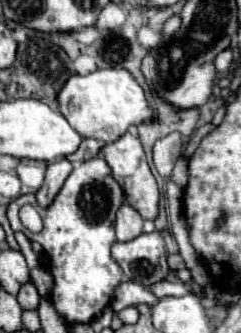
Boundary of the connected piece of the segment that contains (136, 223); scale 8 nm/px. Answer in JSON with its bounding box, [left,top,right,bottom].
[115,202,143,242]

